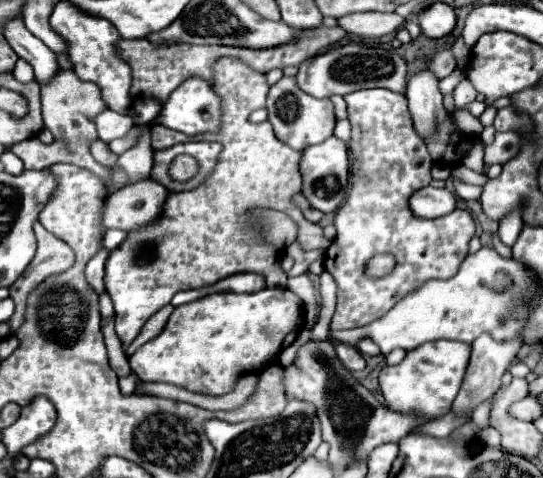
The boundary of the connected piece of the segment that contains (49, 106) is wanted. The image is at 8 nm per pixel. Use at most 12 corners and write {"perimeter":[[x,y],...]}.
{"perimeter":[[60,68],[40,84],[44,126],[56,144],[18,144],[34,170],[60,162],[104,182],[114,170],[90,154],[100,88]]}

